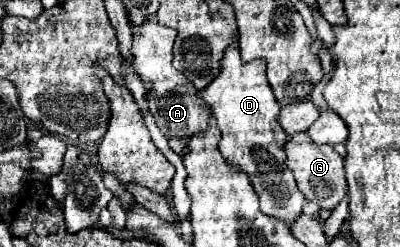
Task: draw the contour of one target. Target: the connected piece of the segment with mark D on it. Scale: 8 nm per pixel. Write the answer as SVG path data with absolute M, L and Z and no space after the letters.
M237 43L227 47L225 57L221 61L221 73L217 75L217 79L213 79L209 87L201 91L201 97L211 107L217 119L217 127L221 131L219 151L225 157L225 161L233 169L249 175L249 183L259 195L261 211L269 217L281 219L283 223L287 223L287 227L291 227L291 223L295 223L295 219L303 213L305 197L297 189L293 173L285 167L283 145L289 137L283 133L281 127L277 127L277 115L281 111L281 105L277 103L271 85L267 83L265 61L255 59L243 65Z

